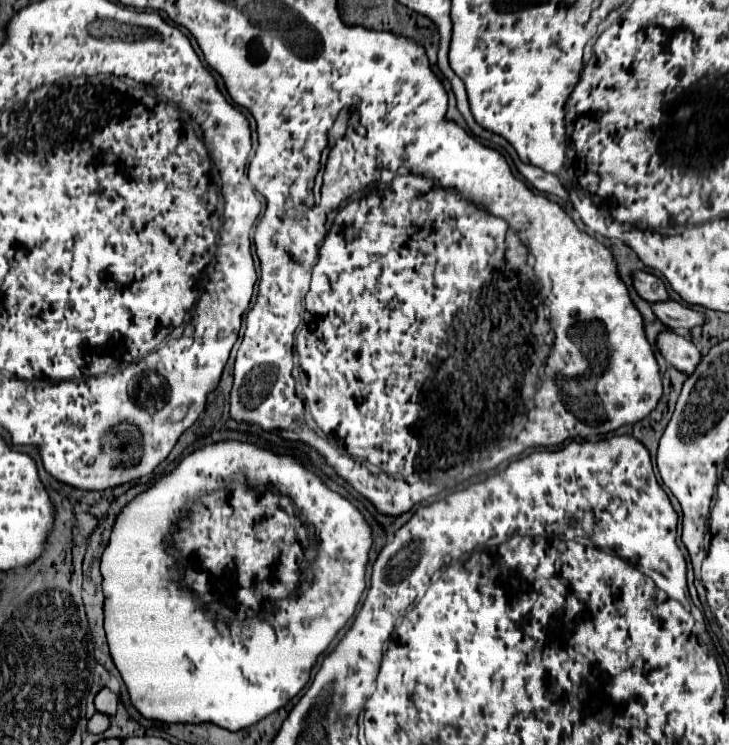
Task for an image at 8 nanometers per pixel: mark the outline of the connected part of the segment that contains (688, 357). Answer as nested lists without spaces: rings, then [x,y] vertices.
[[[663,329],[657,335],[657,349],[661,351],[667,363],[671,363],[675,369],[683,373],[693,373],[693,369],[699,365],[701,359],[701,353],[691,339],[679,337],[669,329]]]

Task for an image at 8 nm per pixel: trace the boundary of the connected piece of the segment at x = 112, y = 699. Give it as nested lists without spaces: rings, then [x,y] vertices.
[[[103,687],[97,697],[95,697],[95,709],[99,713],[105,713],[109,717],[115,715],[115,709],[117,709],[117,695],[113,691],[109,691],[107,687]]]

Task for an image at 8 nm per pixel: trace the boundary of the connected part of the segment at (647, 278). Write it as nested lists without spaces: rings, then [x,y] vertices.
[[[633,271],[631,279],[633,279],[633,289],[645,301],[655,303],[655,301],[661,301],[661,299],[669,299],[667,289],[665,289],[665,285],[659,277],[655,277],[647,271]]]

